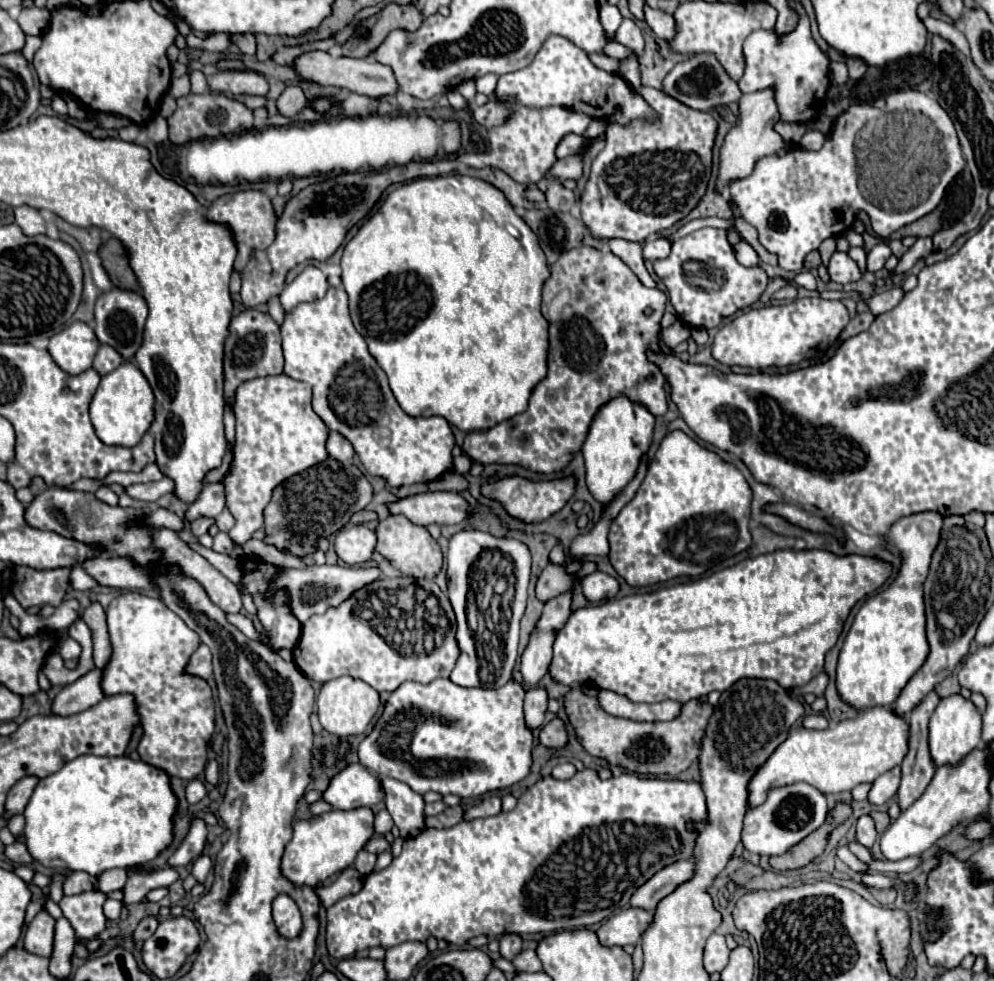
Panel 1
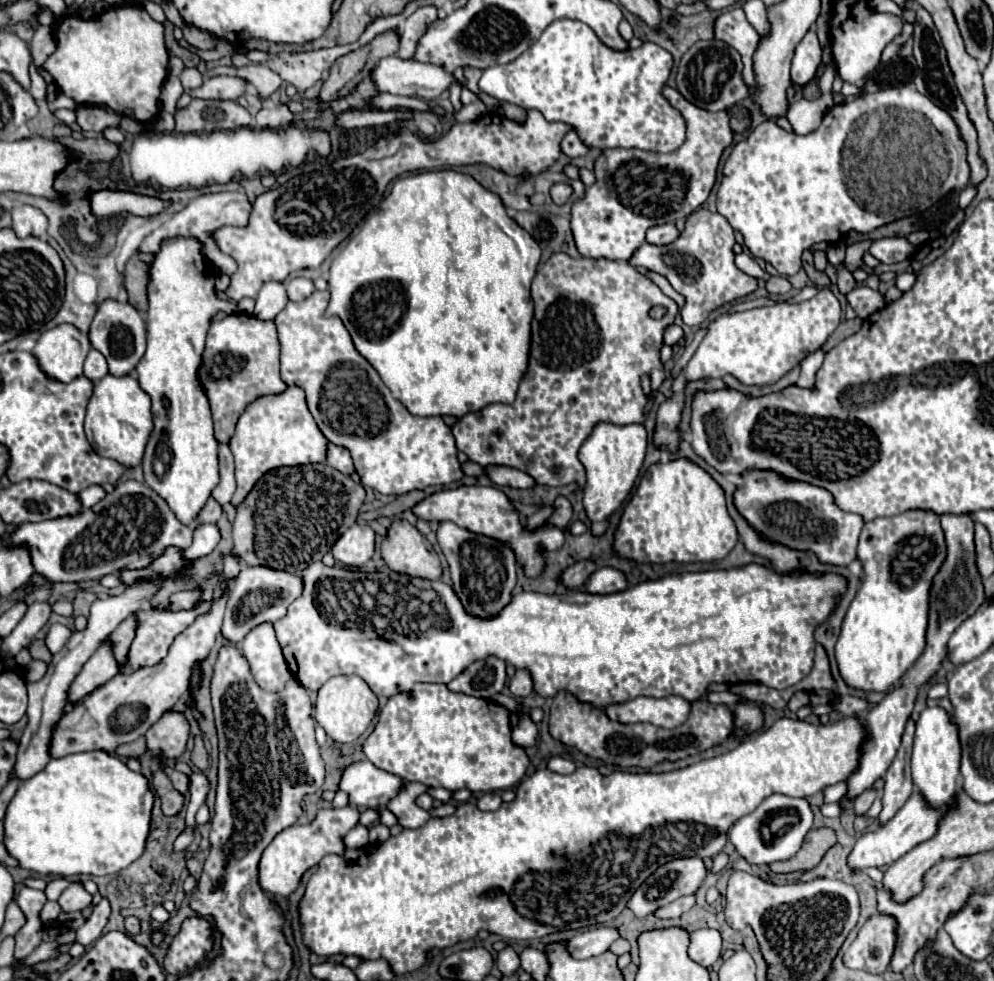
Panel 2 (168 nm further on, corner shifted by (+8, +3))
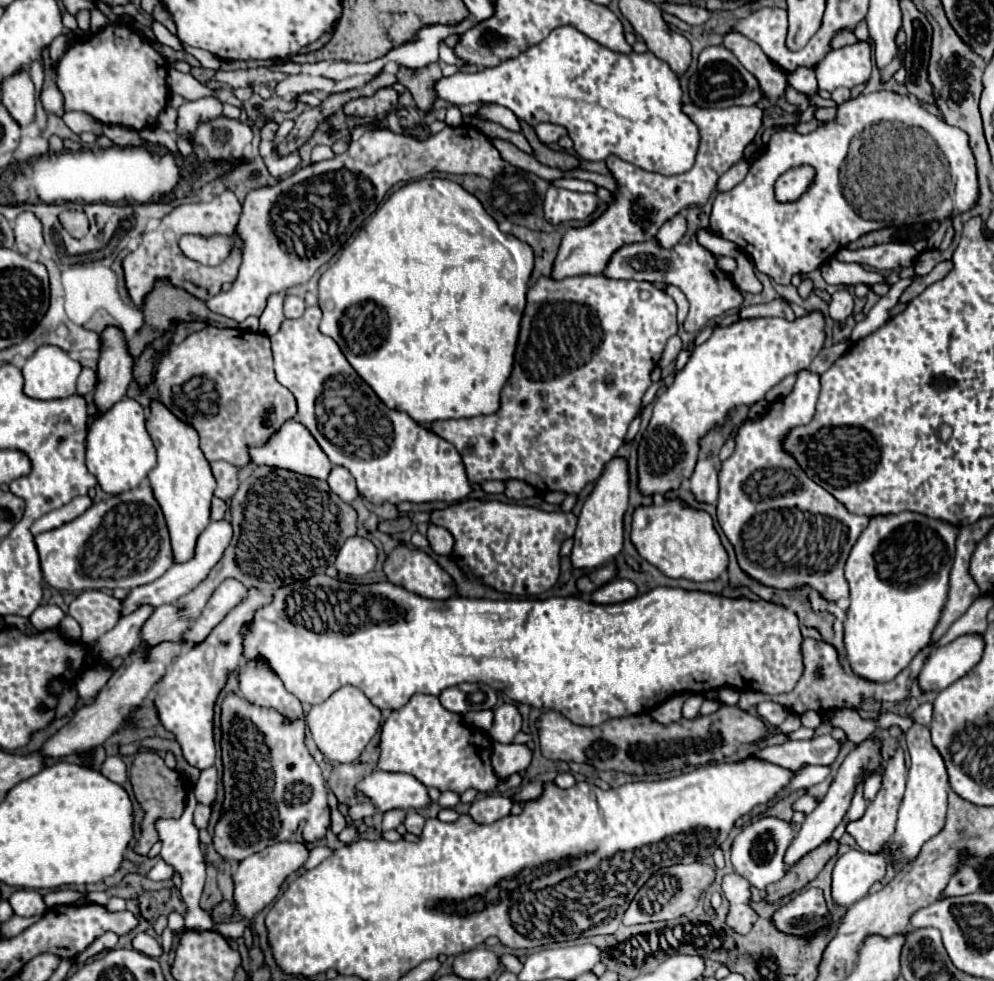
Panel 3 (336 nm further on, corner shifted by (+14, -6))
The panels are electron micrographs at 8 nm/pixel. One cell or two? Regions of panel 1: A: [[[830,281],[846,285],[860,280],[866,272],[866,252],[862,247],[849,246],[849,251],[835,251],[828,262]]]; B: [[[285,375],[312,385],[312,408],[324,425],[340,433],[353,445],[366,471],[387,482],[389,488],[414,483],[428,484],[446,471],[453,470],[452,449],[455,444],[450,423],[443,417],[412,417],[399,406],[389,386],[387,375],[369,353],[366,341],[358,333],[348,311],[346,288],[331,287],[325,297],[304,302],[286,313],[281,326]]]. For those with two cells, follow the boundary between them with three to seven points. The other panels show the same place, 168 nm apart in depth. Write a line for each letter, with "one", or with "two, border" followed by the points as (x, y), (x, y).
A: two, border (845, 252), (856, 263), (865, 274)
B: one

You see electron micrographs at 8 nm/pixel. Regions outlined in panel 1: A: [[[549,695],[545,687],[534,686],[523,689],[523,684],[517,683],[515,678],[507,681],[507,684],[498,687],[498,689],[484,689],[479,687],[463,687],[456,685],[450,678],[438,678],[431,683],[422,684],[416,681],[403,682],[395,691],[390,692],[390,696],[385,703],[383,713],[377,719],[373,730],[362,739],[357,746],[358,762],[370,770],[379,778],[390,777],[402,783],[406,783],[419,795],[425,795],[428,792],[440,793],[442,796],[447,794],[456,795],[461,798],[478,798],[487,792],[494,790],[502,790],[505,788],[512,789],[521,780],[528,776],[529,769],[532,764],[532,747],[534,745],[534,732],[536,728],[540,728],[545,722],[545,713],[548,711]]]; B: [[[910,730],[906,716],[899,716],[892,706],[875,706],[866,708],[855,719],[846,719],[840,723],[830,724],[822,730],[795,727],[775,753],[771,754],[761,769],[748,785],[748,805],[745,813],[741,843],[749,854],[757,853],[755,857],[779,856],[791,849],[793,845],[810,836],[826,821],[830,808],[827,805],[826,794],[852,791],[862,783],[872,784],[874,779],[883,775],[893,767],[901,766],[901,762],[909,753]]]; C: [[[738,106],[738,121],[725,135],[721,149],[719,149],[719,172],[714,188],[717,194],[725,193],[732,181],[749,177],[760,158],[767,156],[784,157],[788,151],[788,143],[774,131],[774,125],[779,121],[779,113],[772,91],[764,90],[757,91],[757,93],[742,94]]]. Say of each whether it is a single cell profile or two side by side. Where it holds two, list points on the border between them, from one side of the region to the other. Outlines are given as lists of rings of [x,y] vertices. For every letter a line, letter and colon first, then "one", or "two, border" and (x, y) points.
A: two, border (525, 692), (523, 695), (523, 720), (532, 731)
B: two, border (825, 794), (812, 784), (800, 780), (791, 784), (776, 786), (760, 804), (749, 808)
C: one

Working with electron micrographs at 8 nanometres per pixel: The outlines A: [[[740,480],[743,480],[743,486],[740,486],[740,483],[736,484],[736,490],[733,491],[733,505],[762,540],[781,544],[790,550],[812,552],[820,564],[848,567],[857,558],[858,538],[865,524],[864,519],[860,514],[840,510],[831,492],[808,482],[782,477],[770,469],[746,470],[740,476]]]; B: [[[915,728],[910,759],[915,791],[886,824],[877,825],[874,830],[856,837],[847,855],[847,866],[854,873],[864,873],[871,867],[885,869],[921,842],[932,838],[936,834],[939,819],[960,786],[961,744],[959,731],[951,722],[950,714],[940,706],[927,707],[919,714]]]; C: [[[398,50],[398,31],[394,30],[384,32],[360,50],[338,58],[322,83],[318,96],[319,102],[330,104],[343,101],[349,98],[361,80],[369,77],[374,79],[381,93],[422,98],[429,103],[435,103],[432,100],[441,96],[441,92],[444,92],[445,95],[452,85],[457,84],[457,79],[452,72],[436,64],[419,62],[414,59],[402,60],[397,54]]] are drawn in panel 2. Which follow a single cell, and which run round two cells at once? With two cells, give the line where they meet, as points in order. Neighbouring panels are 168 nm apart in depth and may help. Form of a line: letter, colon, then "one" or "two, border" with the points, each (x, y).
A: one
B: two, border (915, 790), (930, 807), (945, 807)
C: two, border (396, 54), (385, 56), (371, 71), (371, 77)

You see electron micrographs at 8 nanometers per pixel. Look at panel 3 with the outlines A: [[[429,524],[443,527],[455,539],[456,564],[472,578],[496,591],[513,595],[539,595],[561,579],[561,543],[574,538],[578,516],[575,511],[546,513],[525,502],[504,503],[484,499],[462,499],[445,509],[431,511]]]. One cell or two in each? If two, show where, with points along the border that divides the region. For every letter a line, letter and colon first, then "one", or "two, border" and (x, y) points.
A: one

